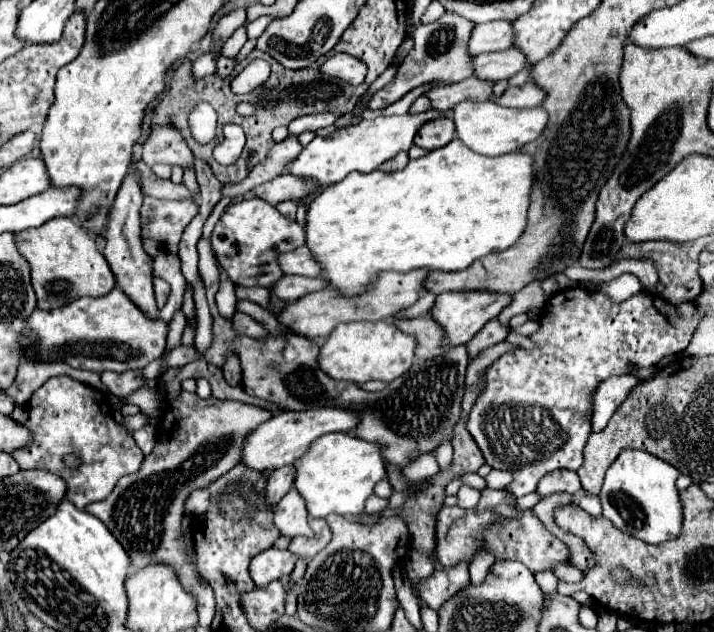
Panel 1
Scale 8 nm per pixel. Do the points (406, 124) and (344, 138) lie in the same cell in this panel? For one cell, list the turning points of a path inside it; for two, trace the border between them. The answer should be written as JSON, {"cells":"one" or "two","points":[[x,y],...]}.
{"cells":"one","points":[[375,140]]}

